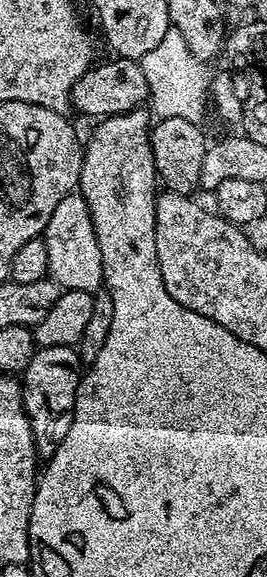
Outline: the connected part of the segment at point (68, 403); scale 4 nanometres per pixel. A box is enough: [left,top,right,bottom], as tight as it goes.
[22,345,82,460]

